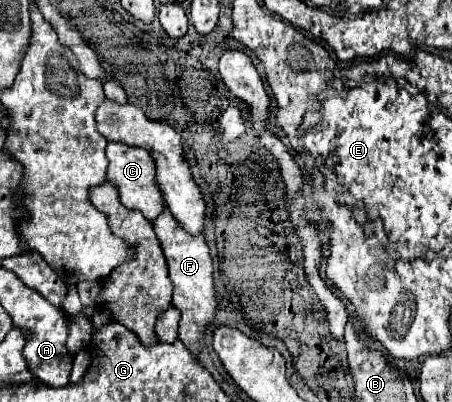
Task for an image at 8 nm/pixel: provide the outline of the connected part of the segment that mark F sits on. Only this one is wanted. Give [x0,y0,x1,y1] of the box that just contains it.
[151,210,217,356]

